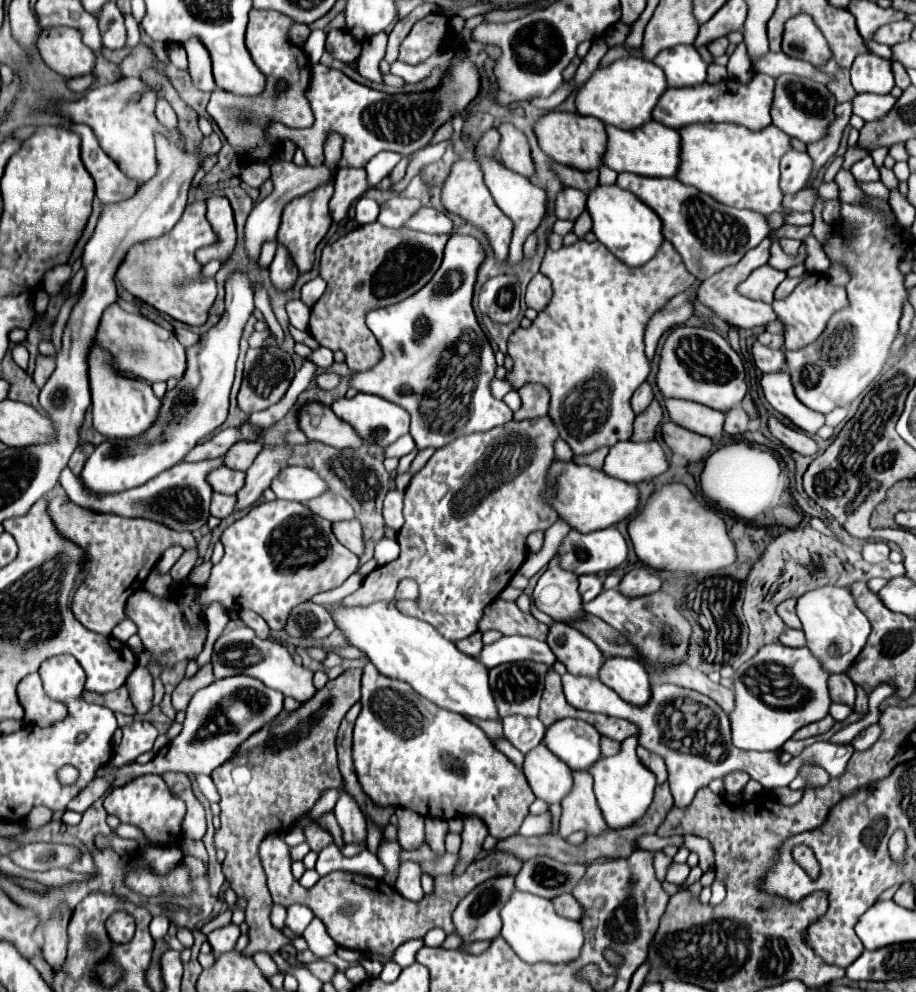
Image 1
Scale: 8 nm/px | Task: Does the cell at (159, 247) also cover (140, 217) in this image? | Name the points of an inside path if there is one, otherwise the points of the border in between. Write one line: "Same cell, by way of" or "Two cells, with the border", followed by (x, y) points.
Two cells, with the border (120, 288), (117, 286), (115, 274), (129, 248), (137, 242), (152, 240), (169, 232), (179, 222), (188, 204)

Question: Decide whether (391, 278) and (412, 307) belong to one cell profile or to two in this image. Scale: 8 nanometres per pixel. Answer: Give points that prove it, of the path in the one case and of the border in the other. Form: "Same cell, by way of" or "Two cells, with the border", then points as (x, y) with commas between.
Two cells, with the border (368, 313), (371, 310), (390, 306), (391, 304), (398, 304), (406, 300), (425, 286), (436, 272)

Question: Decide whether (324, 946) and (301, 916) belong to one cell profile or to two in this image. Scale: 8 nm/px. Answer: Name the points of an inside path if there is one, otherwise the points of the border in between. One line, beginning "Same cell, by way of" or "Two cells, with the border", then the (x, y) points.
Two cells, with the border (302, 935), (303, 932), (307, 929), (307, 926), (309, 926), (309, 924), (311, 923), (311, 920), (313, 920), (313, 918), (316, 917)

